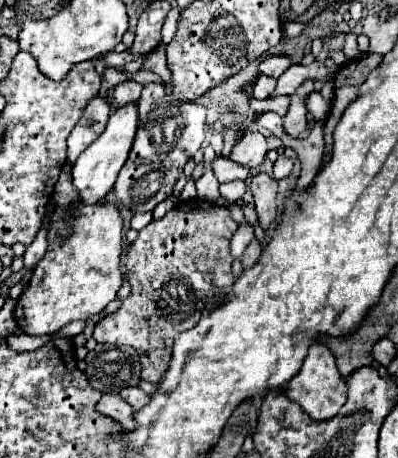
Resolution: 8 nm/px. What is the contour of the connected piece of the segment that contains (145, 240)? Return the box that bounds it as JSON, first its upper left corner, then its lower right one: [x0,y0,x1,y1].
[93,198,237,384]

